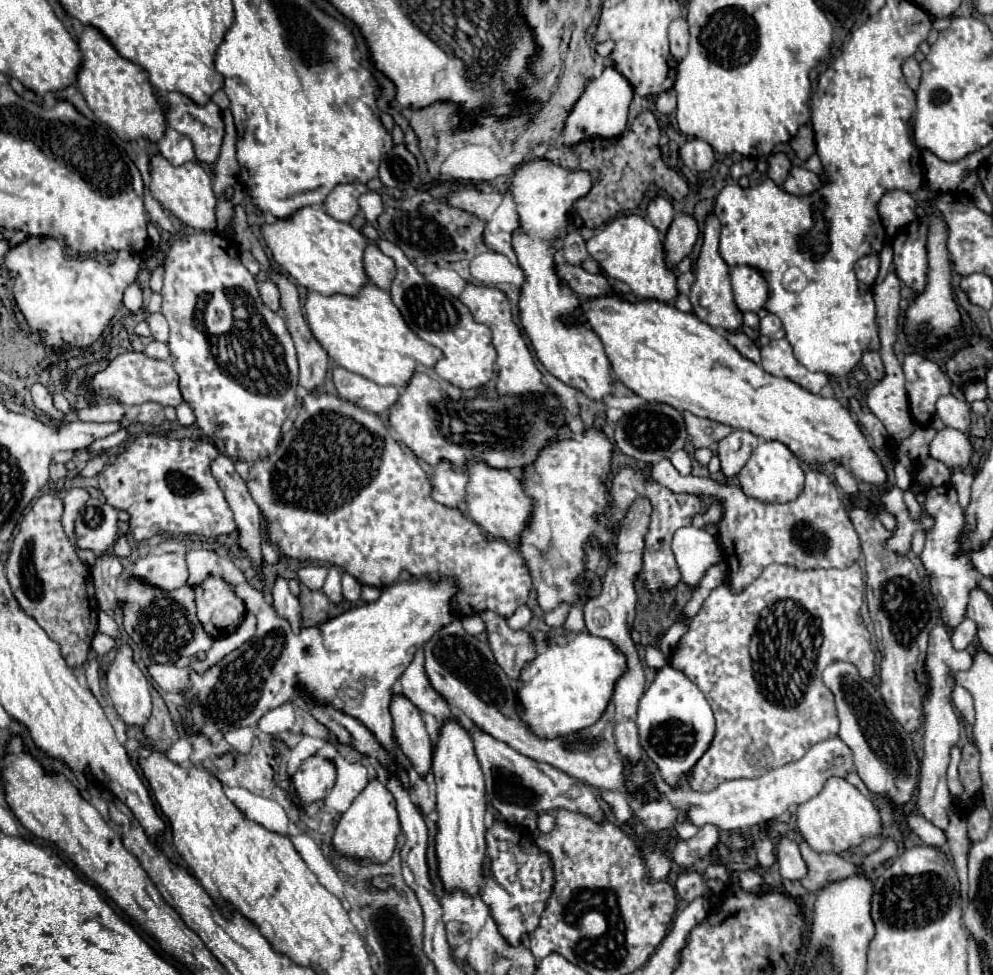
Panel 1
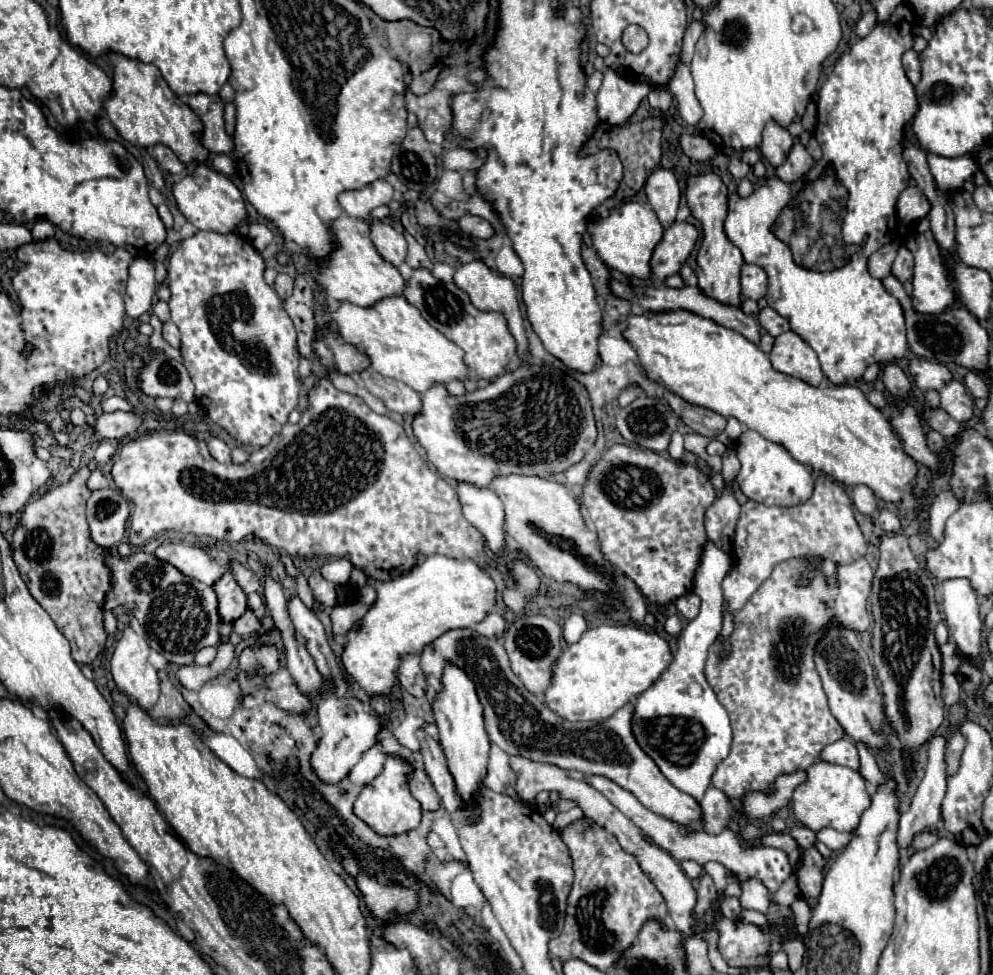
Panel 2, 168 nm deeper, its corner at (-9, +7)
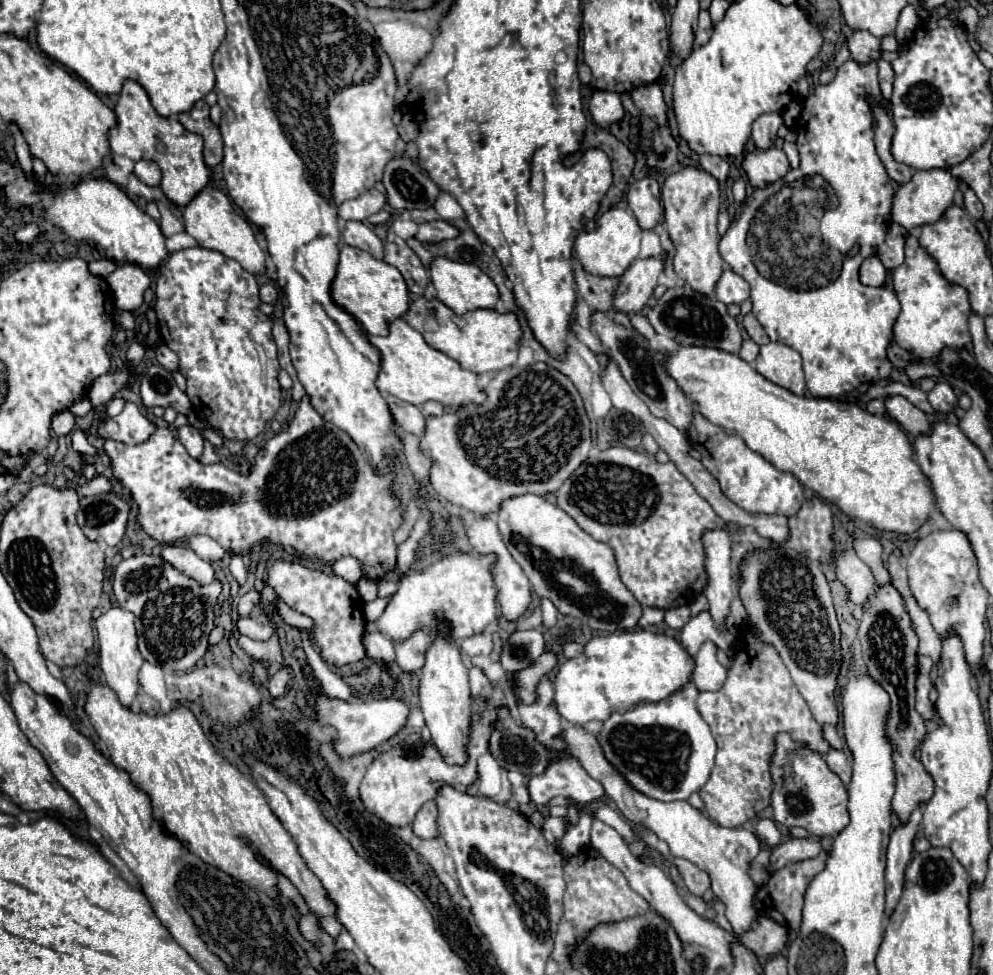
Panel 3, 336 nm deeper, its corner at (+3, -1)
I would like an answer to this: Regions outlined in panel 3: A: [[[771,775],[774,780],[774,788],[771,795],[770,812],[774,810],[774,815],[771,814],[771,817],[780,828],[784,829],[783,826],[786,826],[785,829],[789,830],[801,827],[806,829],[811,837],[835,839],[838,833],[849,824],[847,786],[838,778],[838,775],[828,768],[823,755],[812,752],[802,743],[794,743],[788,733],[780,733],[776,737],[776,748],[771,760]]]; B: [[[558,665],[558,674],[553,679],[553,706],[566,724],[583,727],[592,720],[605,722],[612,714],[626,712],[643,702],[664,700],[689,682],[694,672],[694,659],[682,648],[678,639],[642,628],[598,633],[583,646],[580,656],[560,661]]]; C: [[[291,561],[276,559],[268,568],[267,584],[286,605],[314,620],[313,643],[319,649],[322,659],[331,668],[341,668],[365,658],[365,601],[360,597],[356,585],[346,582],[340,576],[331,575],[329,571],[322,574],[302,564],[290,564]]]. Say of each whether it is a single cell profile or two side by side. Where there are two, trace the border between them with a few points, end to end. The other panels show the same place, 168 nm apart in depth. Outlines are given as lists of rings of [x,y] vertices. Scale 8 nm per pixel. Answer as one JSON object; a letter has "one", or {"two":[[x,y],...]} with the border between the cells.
{"A":"one","B":"one","C":"one"}

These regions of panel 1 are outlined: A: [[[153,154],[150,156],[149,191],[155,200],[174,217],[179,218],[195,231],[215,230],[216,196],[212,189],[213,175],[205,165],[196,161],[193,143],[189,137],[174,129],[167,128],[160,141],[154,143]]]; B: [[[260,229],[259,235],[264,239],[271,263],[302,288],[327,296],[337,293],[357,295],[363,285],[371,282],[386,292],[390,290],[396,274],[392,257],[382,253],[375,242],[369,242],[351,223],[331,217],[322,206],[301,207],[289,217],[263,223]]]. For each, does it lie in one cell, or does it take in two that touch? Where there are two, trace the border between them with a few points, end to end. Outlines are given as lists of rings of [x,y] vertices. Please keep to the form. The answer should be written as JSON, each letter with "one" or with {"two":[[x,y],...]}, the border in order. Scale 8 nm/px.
{"A":{"two":[[155,151],[160,152],[176,165],[183,164],[189,160],[195,160]]},"B":{"two":[[369,242],[364,248],[362,258],[363,270],[368,281]]}}

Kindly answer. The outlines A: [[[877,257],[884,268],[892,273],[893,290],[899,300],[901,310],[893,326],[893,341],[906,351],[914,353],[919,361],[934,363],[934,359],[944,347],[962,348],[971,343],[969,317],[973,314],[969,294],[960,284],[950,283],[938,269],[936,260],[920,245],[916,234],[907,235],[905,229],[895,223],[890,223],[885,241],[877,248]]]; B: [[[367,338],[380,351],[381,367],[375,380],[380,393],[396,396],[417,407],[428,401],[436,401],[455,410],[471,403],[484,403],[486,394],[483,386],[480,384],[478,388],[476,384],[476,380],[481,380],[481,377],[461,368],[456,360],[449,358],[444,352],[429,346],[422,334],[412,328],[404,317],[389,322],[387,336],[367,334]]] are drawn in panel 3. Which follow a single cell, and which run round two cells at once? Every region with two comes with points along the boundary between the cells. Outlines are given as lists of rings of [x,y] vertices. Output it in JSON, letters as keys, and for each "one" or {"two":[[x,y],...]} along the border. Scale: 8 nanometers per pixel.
{"A":{"two":[[906,234],[904,237],[904,258],[892,272]]},"B":"one"}

